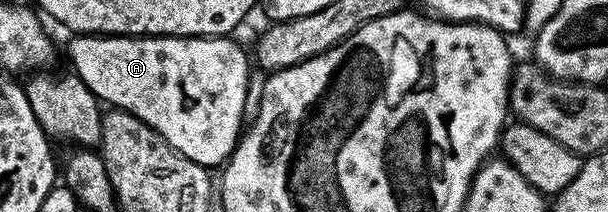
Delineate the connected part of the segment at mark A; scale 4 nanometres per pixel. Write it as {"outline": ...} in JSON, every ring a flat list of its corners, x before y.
{"outline":[[80,34,72,37,71,62,74,73,90,88,100,100,100,103,117,110,127,110,137,116,145,124,149,124,177,152,181,152,189,160,208,168,222,167,235,151,235,144,241,137,245,126,243,110,248,109,247,92,247,54,232,39,227,36,112,36,109,34]]}

